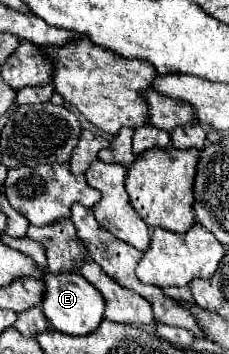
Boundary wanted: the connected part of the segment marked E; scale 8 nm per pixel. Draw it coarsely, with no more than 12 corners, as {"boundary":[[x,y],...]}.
{"boundary":[[46,273],[42,311],[84,337],[104,319],[102,295],[78,273]]}

